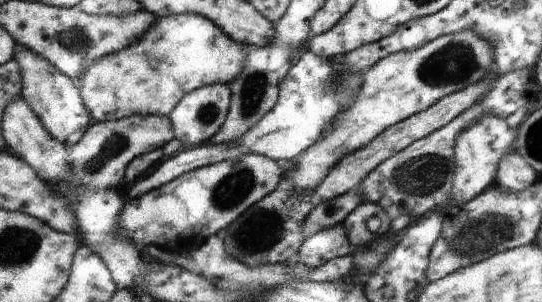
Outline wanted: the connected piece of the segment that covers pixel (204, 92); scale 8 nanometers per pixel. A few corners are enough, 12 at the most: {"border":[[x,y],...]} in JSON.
{"border":[[229,86],[189,92],[170,113],[174,138],[199,147],[229,115]]}

